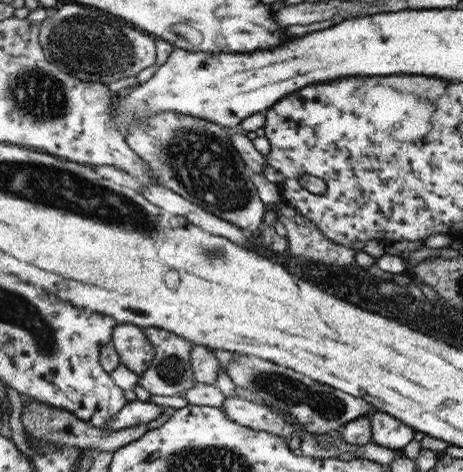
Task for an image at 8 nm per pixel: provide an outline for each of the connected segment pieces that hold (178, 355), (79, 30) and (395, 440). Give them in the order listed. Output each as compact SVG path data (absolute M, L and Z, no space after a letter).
M147 327L143 329L143 334L153 347L153 361L142 373L142 376L138 378L138 384L153 396L182 395L195 383L189 358L192 342L165 331L161 327Z
M57 5L56 11L39 23L38 41L49 63L85 82L108 85L120 78L136 76L143 68L156 64L152 36L130 28L119 17L97 8Z
M374 410L368 416L371 426L371 443L397 450L403 449L405 444L413 438L413 429L385 412Z

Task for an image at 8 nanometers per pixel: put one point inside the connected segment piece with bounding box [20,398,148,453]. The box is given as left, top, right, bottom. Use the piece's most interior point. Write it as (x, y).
(41, 421)

